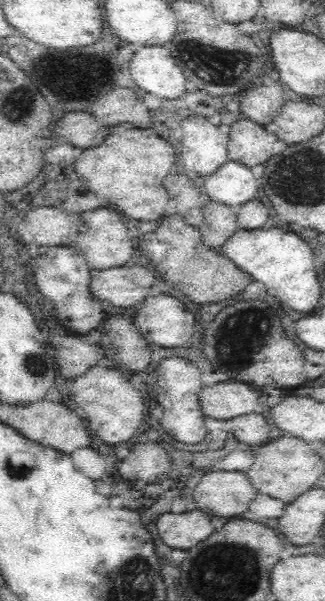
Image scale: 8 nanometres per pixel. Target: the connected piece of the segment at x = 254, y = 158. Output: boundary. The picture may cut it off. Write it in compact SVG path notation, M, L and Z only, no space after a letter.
M238 119L231 124L229 141L227 144L227 160L232 160L244 166L252 168L265 162L274 156L274 142L277 136L270 134L264 126L248 119Z

